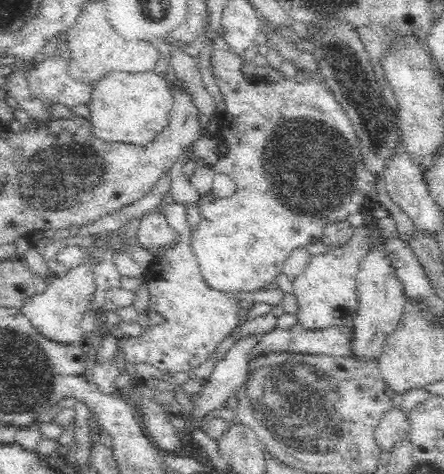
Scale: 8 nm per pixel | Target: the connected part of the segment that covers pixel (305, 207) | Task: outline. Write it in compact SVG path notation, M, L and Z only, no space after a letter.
M221 31L212 43L212 74L226 107L218 120L217 139L227 148L212 168L215 174L229 176L237 188L229 198L203 197L202 221L197 225L199 229L191 231L191 246L202 277L211 289L224 293L255 292L273 286L289 255L299 247L319 243L331 221L360 213L365 199L375 192L376 178L363 164L359 139L347 112L317 72L301 70L291 79L268 83L261 76L248 77L241 72L242 56L231 49Z

